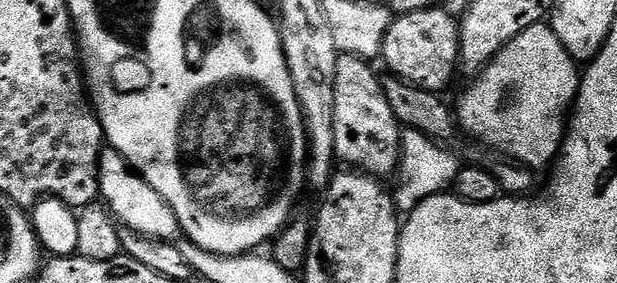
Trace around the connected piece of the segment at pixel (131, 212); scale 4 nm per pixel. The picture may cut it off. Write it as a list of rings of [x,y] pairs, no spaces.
[[[111,146],[105,147],[101,151],[98,179],[103,203],[127,231],[137,232],[139,236],[149,236],[151,240],[169,242],[175,241],[177,239],[175,236],[181,235],[178,218],[174,214],[174,210],[170,210],[170,206],[166,206],[162,194],[158,194],[158,190],[154,190],[154,186],[147,184],[143,176],[133,171],[128,161]]]

